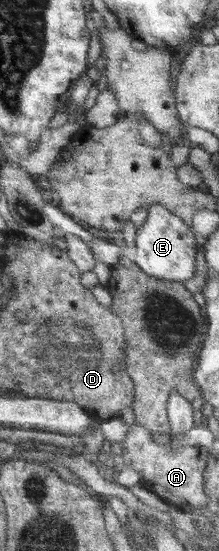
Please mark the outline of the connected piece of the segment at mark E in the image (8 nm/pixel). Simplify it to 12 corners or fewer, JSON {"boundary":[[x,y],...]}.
{"boundary":[[164,205],[136,228],[133,261],[150,276],[195,275],[196,233]]}

